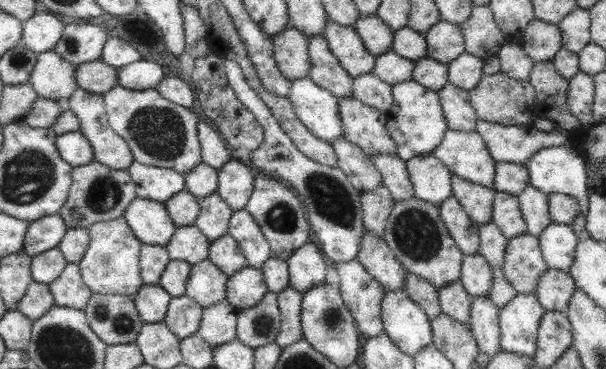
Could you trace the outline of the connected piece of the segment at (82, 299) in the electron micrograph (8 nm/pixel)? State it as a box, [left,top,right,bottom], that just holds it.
[50,264,94,310]

